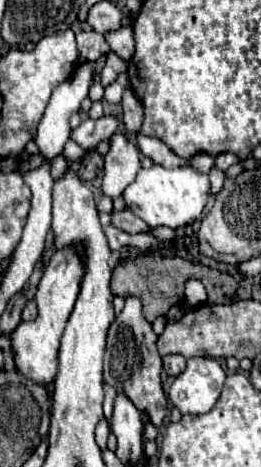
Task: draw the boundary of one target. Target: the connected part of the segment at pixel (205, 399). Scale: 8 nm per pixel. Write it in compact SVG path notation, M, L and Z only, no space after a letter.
M188 358L186 370L174 378L168 396L182 414L204 414L216 404L224 378L226 374L214 358Z

